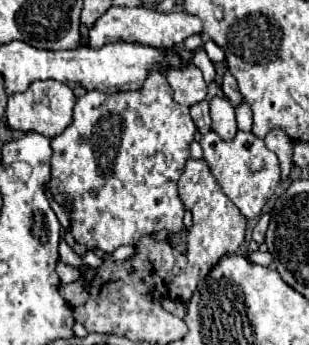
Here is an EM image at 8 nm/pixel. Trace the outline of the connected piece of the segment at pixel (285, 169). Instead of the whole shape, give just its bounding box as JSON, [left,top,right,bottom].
[265,129,293,179]

